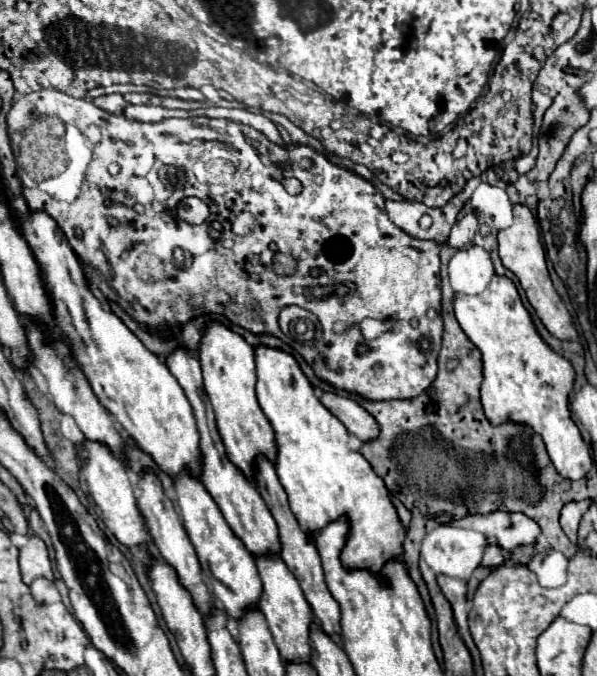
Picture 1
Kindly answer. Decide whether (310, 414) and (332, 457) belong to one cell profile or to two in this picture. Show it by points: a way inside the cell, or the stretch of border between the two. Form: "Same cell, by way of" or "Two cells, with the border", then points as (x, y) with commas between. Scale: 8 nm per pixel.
Same cell, by way of (322, 445)

